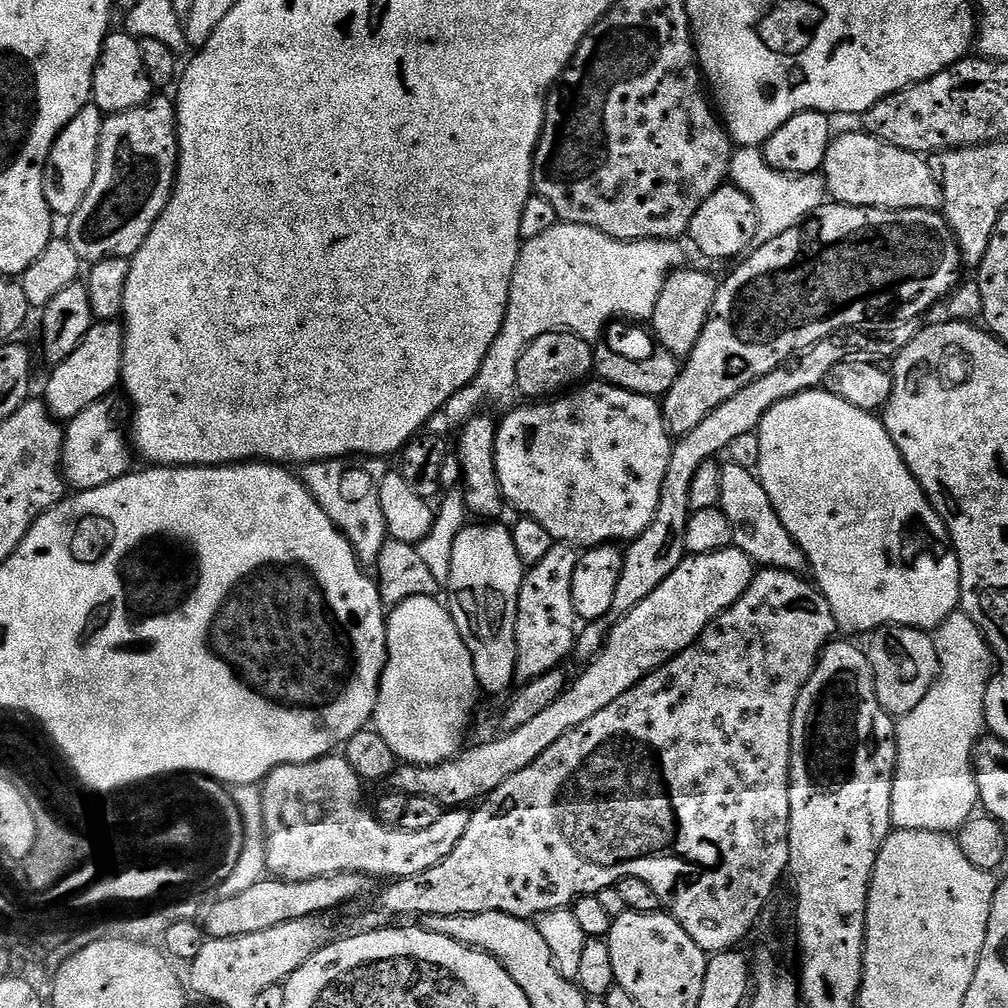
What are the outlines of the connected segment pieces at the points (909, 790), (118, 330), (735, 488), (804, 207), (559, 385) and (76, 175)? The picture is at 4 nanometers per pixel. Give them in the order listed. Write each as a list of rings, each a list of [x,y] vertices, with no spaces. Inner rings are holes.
[[[963,610],[950,613],[934,630],[940,673],[932,689],[896,724],[896,773],[892,795],[892,827],[902,830],[930,830],[955,833],[971,820],[980,804],[974,757],[976,745],[985,731],[984,703],[988,683],[992,681],[994,657],[980,627]]]
[[[96,322],[82,338],[78,350],[70,354],[61,364],[51,369],[52,377],[44,388],[42,399],[48,405],[49,412],[61,422],[73,420],[86,406],[111,397],[112,391],[121,383],[120,371],[124,357],[124,329],[116,322]]]
[[[728,464],[720,468],[718,507],[730,522],[733,545],[742,549],[752,559],[753,565],[761,569],[777,568],[797,574],[808,568],[808,559],[806,554],[802,554],[802,546],[798,546],[798,542],[790,538],[786,526],[782,526],[766,490],[760,484],[759,475],[753,469],[751,472],[740,464]]]
[[[737,147],[732,153],[730,180],[744,191],[757,210],[756,240],[763,242],[786,234],[794,226],[807,220],[826,200],[823,175],[789,176],[787,172],[776,172],[764,161],[764,153],[759,147]]]
[[[547,332],[532,340],[516,363],[514,388],[524,398],[552,398],[589,379],[593,371],[593,345],[572,332]]]
[[[89,102],[72,121],[58,134],[44,167],[44,197],[50,210],[57,217],[71,218],[82,206],[90,186],[94,186],[94,174],[98,166],[98,150],[102,138],[105,113],[95,102]]]

